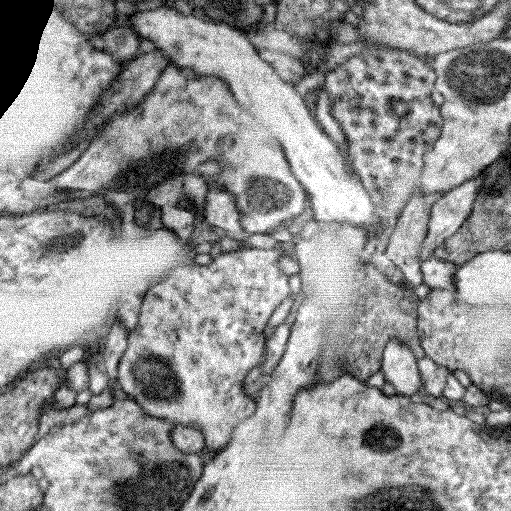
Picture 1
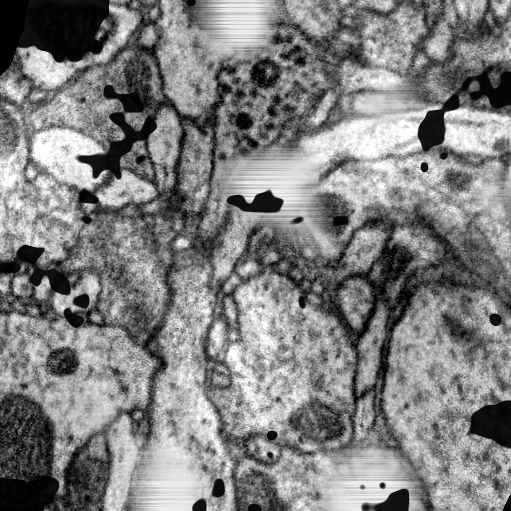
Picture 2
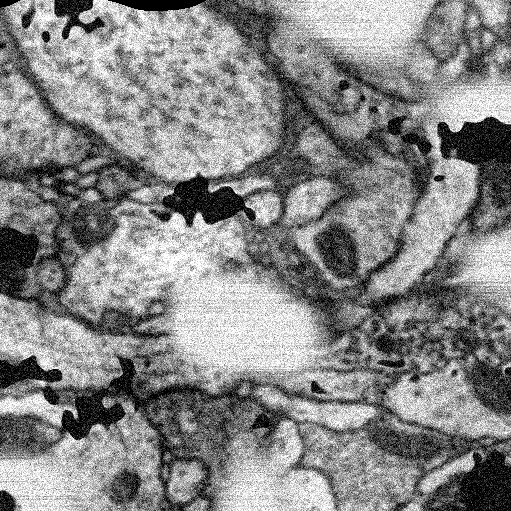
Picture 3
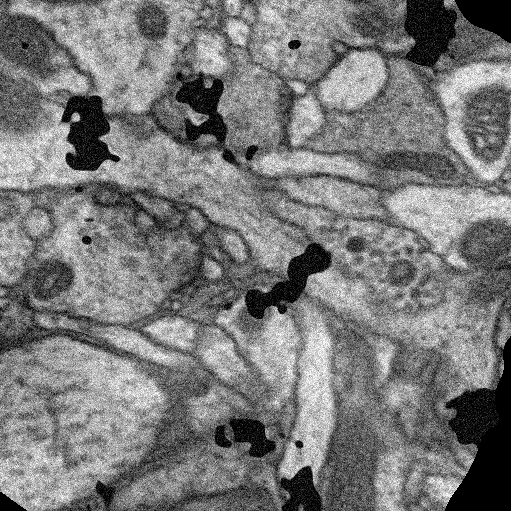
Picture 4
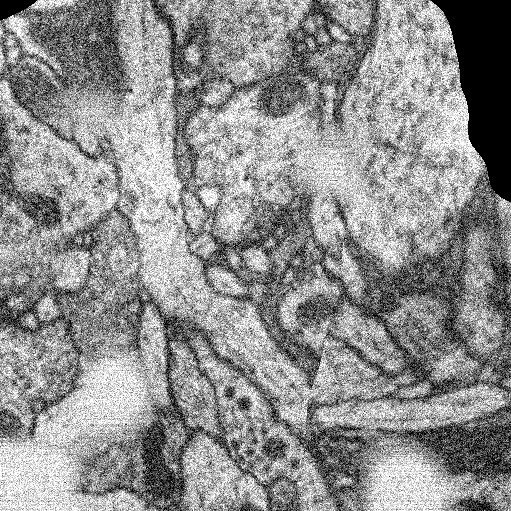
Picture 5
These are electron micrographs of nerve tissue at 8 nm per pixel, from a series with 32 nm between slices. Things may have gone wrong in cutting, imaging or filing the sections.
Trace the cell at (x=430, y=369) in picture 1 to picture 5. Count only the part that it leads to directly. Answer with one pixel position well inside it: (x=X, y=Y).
(x=46, y=307)

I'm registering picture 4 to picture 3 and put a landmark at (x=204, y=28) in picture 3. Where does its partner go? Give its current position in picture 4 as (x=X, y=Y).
(x=37, y=494)

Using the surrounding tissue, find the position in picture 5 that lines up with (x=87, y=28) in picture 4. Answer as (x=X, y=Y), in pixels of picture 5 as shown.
(x=38, y=150)

